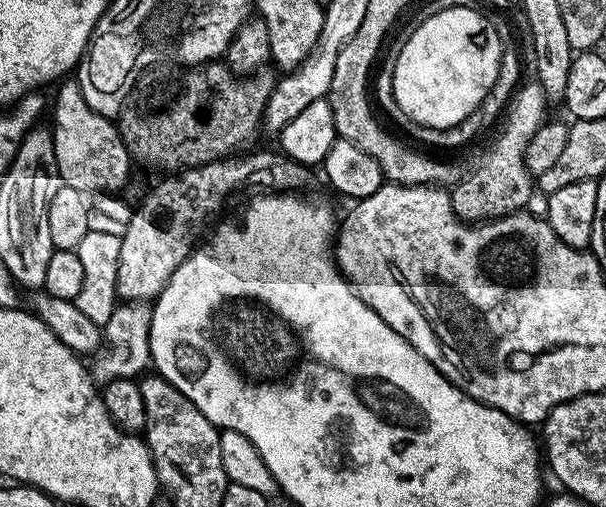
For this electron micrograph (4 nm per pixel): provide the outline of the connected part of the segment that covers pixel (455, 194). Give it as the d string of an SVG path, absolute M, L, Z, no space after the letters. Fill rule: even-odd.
M539 82L525 83L514 92L506 108L507 124L504 125L499 140L492 145L491 152L450 188L449 206L453 209L456 220L470 225L480 221L499 221L504 215L513 215L526 208L523 206L530 201L533 177L527 171L527 146L548 118L549 100Z

